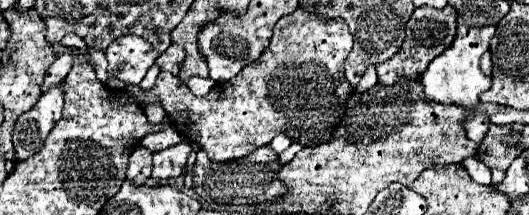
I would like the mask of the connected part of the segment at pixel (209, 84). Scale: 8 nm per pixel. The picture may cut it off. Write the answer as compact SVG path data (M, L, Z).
M192 77L192 79L186 81L186 85L188 85L188 89L190 89L194 95L202 97L202 95L208 95L208 93L210 93L210 89L214 87L214 81L212 81L210 77L208 77L208 79L204 79L204 77Z

